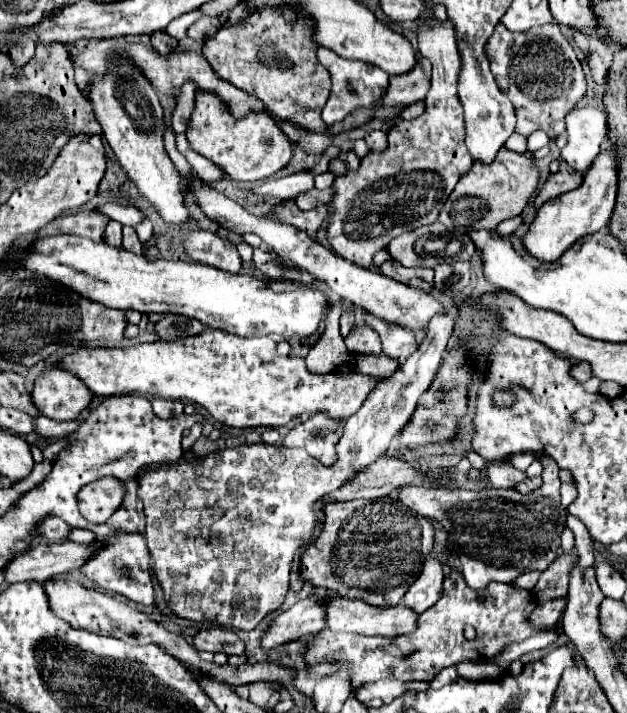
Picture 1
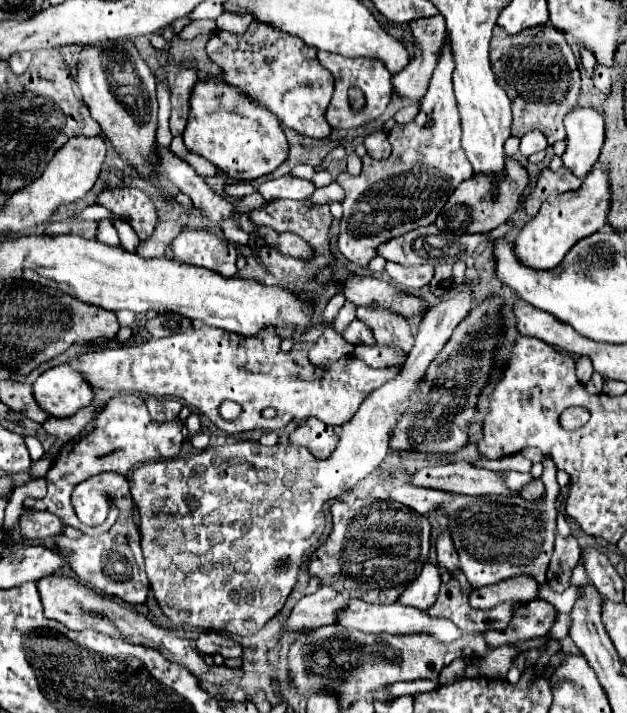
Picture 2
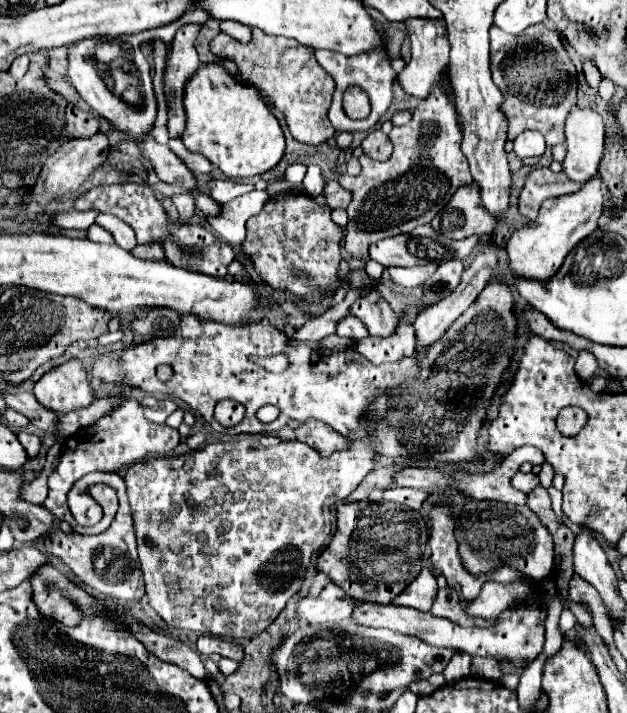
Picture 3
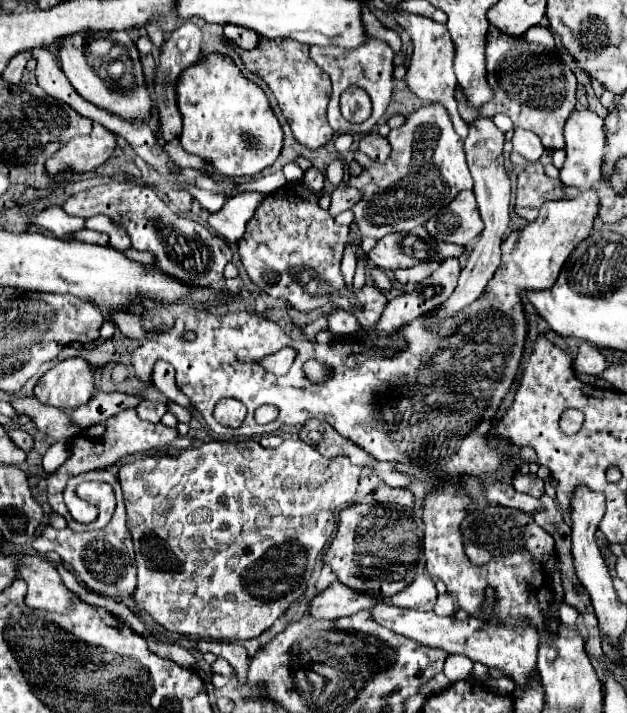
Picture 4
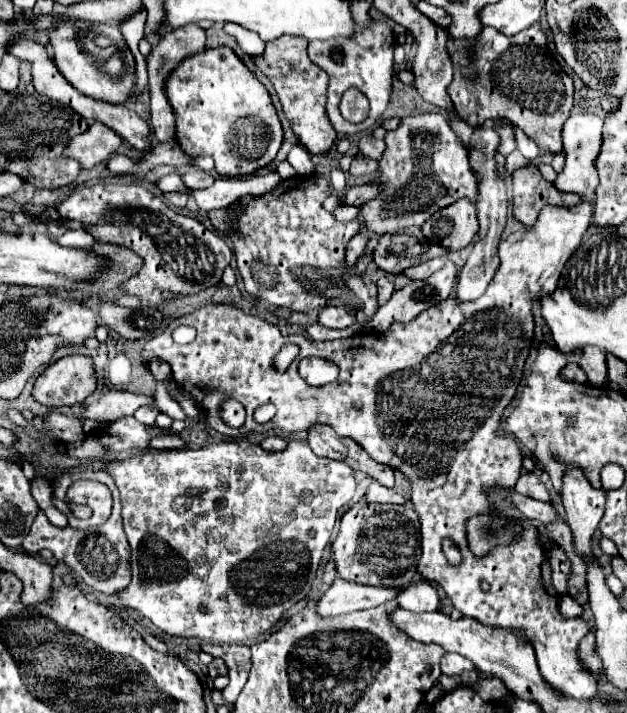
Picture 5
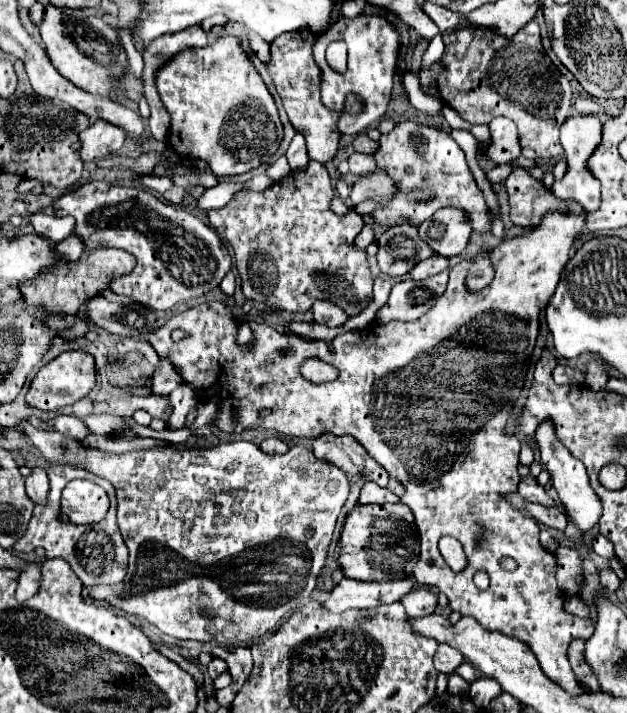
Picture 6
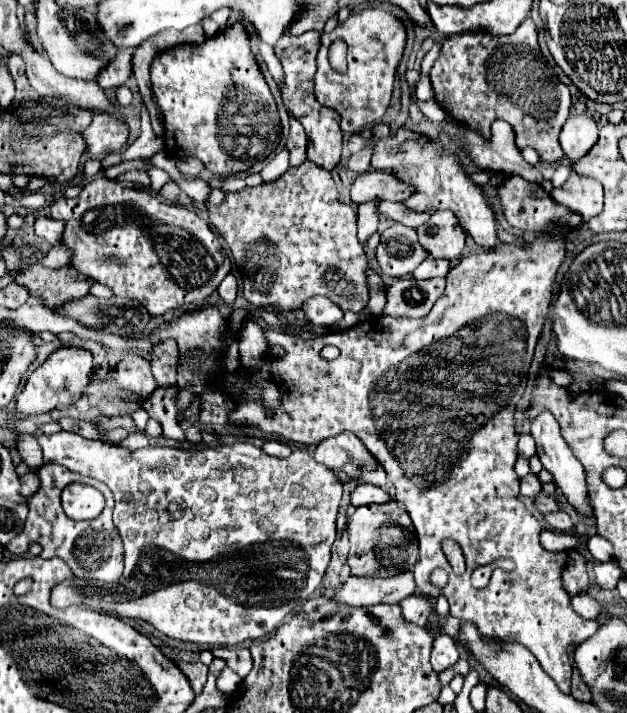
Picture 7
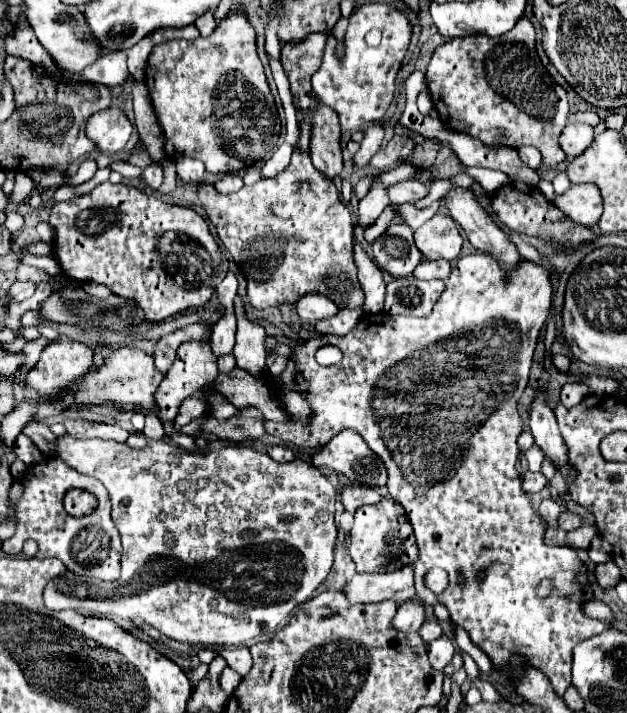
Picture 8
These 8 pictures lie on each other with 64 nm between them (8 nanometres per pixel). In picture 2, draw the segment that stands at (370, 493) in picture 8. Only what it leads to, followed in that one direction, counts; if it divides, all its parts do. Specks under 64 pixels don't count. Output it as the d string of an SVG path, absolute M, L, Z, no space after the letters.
M544 458L542 482L546 486L546 496L542 502L528 502L520 496L504 498L504 496L454 496L440 490L420 488L420 486L400 486L394 488L390 500L396 501L418 514L426 514L428 510L442 506L450 514L450 532L460 556L460 568L466 574L472 588L488 586L500 580L508 580L512 576L528 574L538 584L546 584L546 570L550 564L550 556L554 550L554 534L556 534L556 508L554 500L560 492L556 482L556 466L550 458Z

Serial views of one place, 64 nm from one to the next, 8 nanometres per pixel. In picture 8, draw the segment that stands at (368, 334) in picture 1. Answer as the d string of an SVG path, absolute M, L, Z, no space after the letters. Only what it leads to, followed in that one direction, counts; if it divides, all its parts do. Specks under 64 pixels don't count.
M316 292L302 296L294 306L296 306L296 314L308 324L322 320L322 318L330 318L338 312L338 306L330 298L318 296Z

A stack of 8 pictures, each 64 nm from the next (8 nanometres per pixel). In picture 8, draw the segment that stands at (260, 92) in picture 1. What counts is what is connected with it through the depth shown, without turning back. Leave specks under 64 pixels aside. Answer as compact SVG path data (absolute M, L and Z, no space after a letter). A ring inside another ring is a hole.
M310 34L302 44L286 44L282 48L280 62L290 80L294 102L300 108L314 106L314 102L308 96L308 92L312 90L310 78L322 66L326 40L328 40L326 34ZM318 108L314 112L314 136L310 138L310 158L318 172L328 180L340 176L344 162L340 150L340 122L332 108Z

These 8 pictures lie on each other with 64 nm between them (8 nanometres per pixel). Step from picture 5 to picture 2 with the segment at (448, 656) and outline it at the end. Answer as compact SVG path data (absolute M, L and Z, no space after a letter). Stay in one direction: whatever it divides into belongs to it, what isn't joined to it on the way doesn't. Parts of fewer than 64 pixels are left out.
M458 658L452 664L448 664L440 672L440 684L450 684L450 680L454 680L454 678L466 676L466 666L468 666L468 660L464 660L464 658Z

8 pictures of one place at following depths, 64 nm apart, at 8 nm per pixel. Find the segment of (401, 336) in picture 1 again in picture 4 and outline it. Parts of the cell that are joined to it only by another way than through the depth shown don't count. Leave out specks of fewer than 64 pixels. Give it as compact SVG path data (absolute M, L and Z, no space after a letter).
M302 182L292 184L286 194L270 194L256 208L254 216L246 222L246 232L238 240L240 262L248 278L262 288L270 298L284 298L292 308L300 312L312 312L322 306L336 306L356 314L364 328L370 328L374 320L382 314L388 298L376 288L366 284L362 290L354 292L346 286L340 260L344 246L348 244L350 226L338 226L334 218L318 206L318 200L326 190L312 192Z

